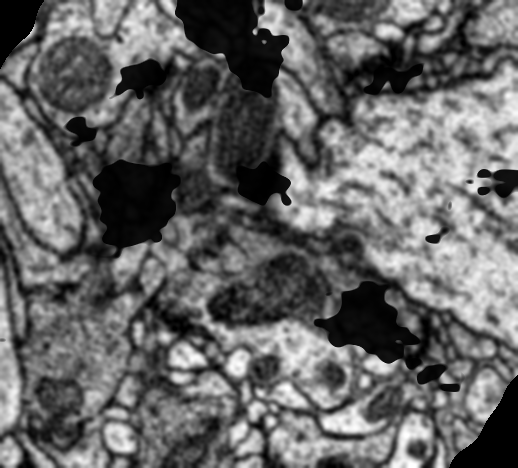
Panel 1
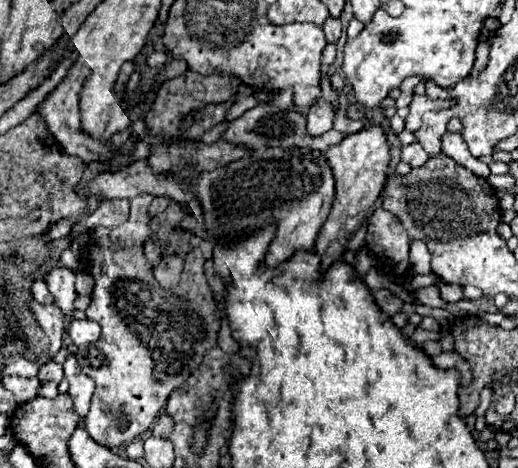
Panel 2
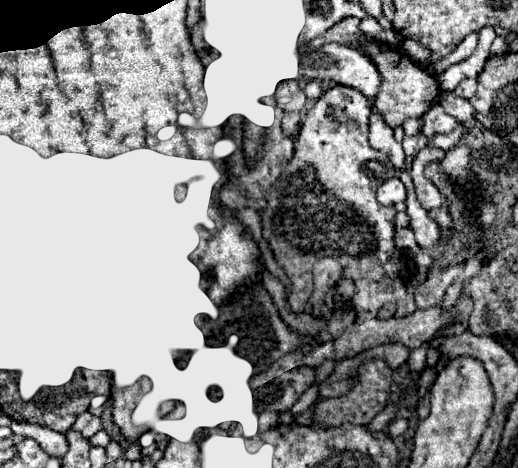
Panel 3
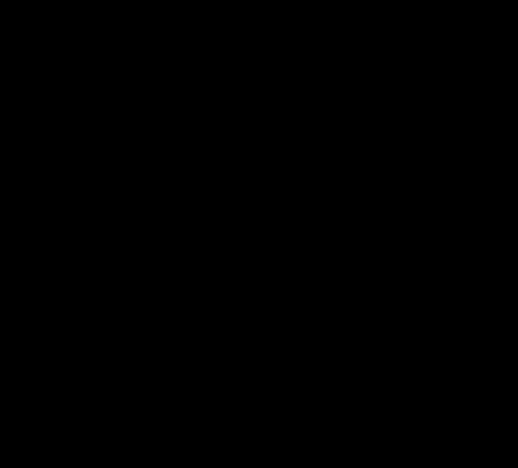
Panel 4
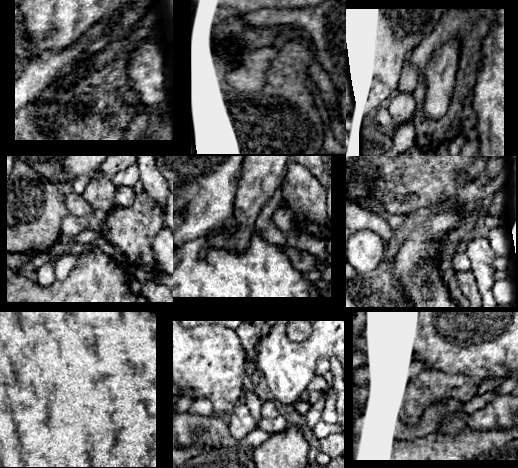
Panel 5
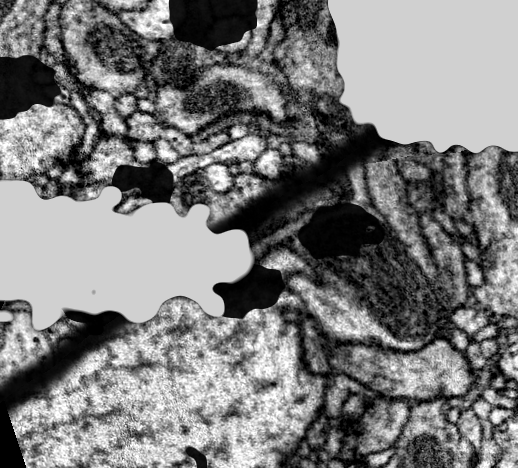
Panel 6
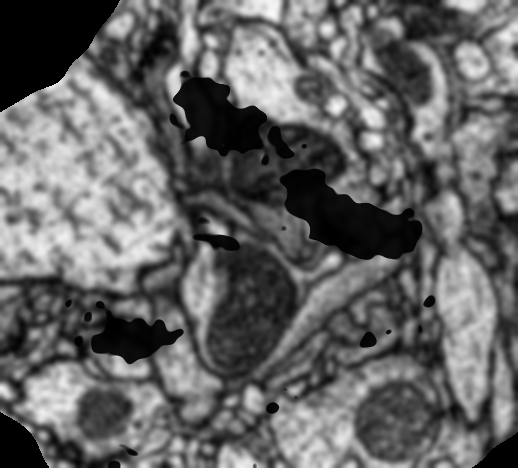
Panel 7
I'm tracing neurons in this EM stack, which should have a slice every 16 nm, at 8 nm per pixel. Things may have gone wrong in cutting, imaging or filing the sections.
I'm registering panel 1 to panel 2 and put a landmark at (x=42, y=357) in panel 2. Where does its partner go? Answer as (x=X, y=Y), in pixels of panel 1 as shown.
(x=238, y=410)

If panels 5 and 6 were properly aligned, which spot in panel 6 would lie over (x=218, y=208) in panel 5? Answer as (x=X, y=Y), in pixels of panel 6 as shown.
(x=342, y=325)

